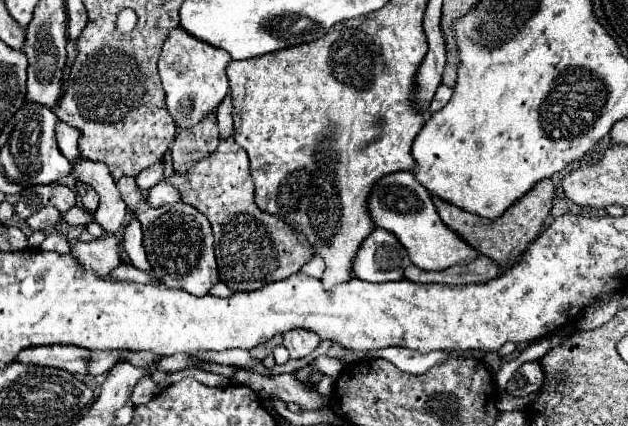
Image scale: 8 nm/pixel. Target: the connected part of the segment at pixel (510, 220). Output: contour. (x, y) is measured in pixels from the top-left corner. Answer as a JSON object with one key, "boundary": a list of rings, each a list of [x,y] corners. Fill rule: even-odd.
{"boundary":[[[543,179],[539,183],[533,185],[531,191],[527,191],[519,201],[515,201],[501,217],[497,219],[485,219],[479,217],[475,213],[463,211],[439,197],[433,197],[433,203],[437,207],[437,213],[441,217],[441,221],[451,227],[455,233],[459,233],[473,249],[477,249],[481,255],[487,255],[489,259],[493,259],[499,265],[507,265],[509,261],[517,259],[517,255],[521,255],[529,243],[539,235],[543,221],[549,215],[549,209],[553,205],[553,197],[555,197],[555,187],[551,179]]]}

